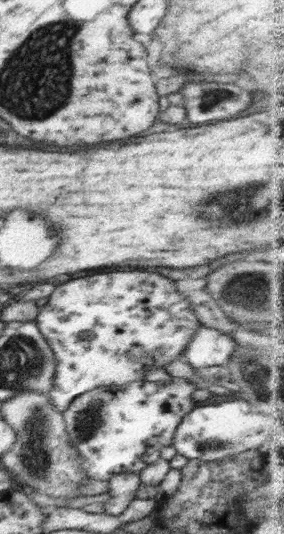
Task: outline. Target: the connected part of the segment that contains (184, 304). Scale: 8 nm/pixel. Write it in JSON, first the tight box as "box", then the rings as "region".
{"box":[36,271,202,413],"region":[[[115,271],[115,273],[99,273],[99,275],[91,275],[91,277],[83,277],[83,279],[73,279],[69,283],[59,285],[53,293],[48,297],[47,304],[40,308],[39,314],[36,318],[37,326],[47,340],[47,344],[51,346],[53,354],[55,354],[56,368],[55,379],[53,379],[53,387],[49,391],[47,397],[50,398],[55,410],[63,413],[77,396],[95,389],[103,388],[103,386],[125,386],[133,382],[145,381],[145,370],[149,367],[164,368],[169,363],[177,360],[183,360],[181,357],[185,356],[185,350],[189,346],[189,342],[193,340],[195,332],[199,330],[202,324],[199,322],[199,317],[195,315],[195,311],[191,308],[191,303],[185,299],[185,295],[181,295],[175,287],[175,283],[159,273],[147,273],[147,271]]]}

